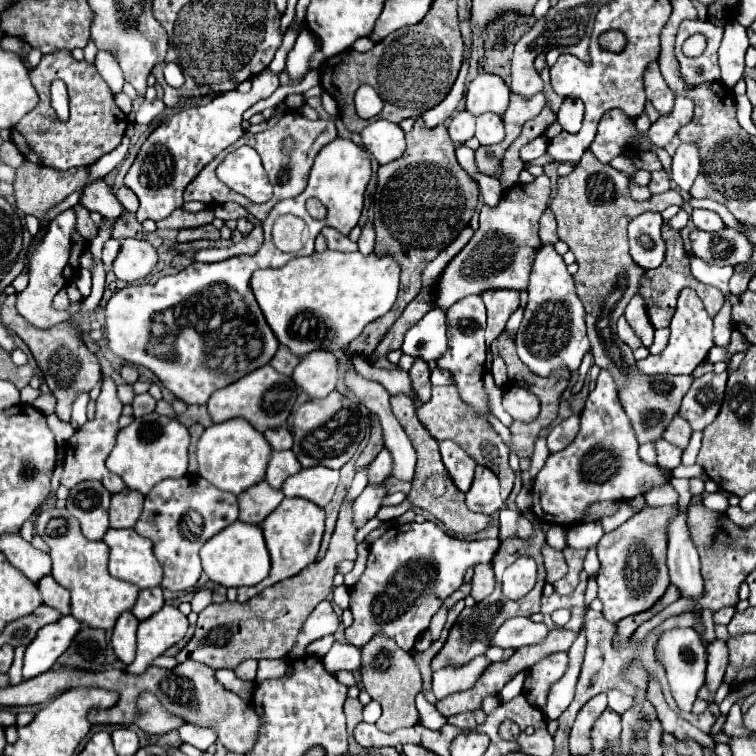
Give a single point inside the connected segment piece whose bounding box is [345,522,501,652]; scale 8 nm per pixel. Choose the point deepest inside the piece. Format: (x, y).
(412, 568)

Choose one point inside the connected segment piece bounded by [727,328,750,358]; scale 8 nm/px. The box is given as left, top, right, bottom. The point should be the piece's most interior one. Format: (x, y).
(740, 343)

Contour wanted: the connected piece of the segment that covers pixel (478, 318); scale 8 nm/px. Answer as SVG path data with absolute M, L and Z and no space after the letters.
M465 296L459 300L459 304L453 304L447 310L447 352L437 360L441 368L447 368L453 372L453 384L457 386L459 394L467 404L471 404L483 418L487 418L489 412L489 402L487 394L483 388L483 372L485 372L485 356L487 356L487 346L483 340L483 330L485 330L485 308L481 296Z

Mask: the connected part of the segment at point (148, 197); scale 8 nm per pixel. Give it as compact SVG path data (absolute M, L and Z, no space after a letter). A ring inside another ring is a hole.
M265 68L259 76L253 76L253 88L247 94L241 94L237 90L231 90L223 96L217 96L215 100L211 100L209 104L203 106L195 106L195 108L187 108L181 110L177 114L173 114L169 120L165 120L163 124L159 124L151 136L143 142L133 166L129 168L127 176L125 176L125 186L129 190L135 192L135 196L139 198L139 210L137 210L137 220L143 222L147 218L151 220L163 220L167 218L175 208L183 206L183 192L187 188L187 184L203 170L203 166L207 166L219 152L223 152L229 144L237 142L245 130L241 126L243 122L243 112L247 108L251 108L253 104L257 104L263 98L269 98L275 90L279 88L279 76L273 74L269 68Z

